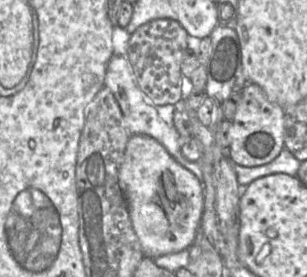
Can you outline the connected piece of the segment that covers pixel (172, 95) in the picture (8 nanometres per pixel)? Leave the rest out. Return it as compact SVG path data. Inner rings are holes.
M161 18L151 20L137 28L129 39L127 58L131 64L139 88L154 105L175 105L184 95L187 81L181 72L181 64L189 45L189 34L176 20Z

